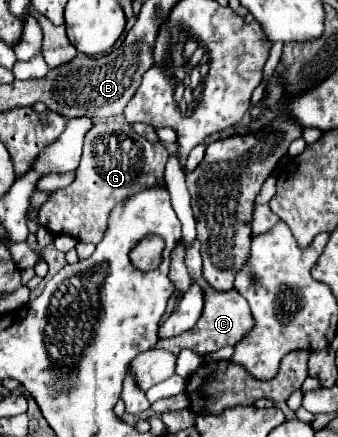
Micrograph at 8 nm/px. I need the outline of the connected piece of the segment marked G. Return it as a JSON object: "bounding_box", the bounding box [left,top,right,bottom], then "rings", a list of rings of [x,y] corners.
{"bounding_box":[37,121,169,245],"rings":[[[95,121],[93,129],[85,137],[83,157],[75,181],[53,193],[53,199],[39,209],[37,223],[53,235],[71,235],[81,243],[97,245],[103,239],[107,219],[119,201],[165,183],[163,171],[167,157],[169,153],[163,143],[149,143],[143,135],[135,133],[129,123]]]}

